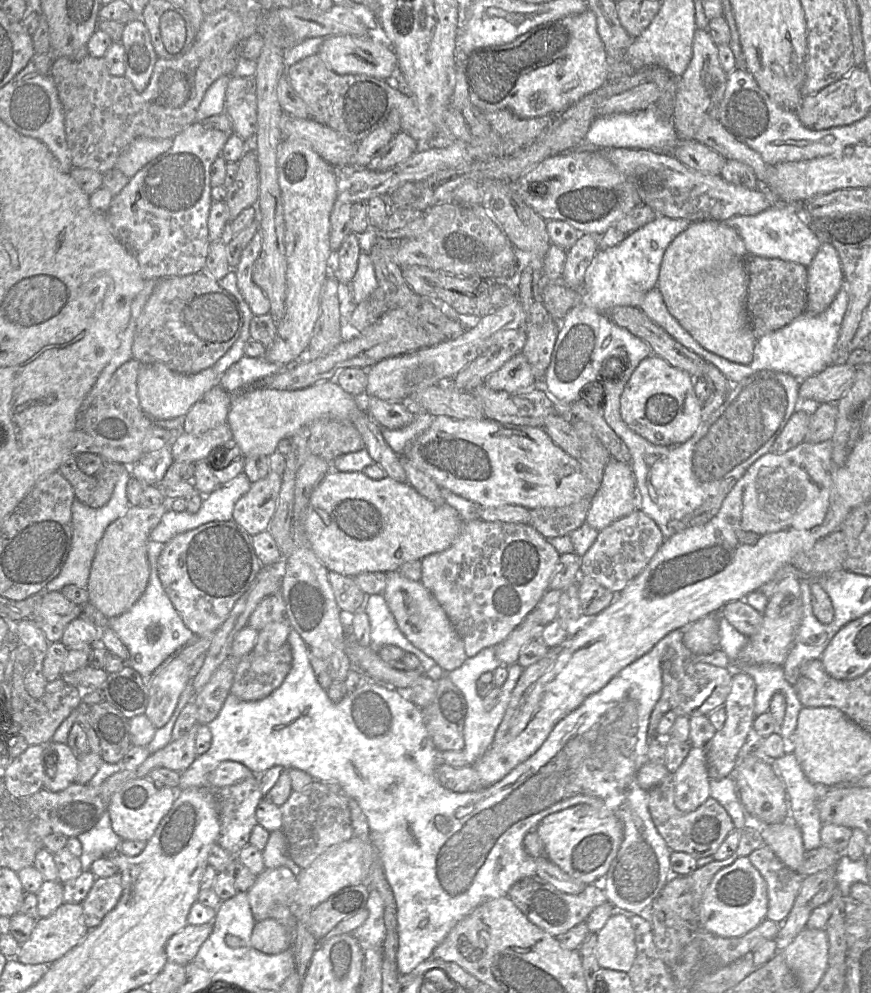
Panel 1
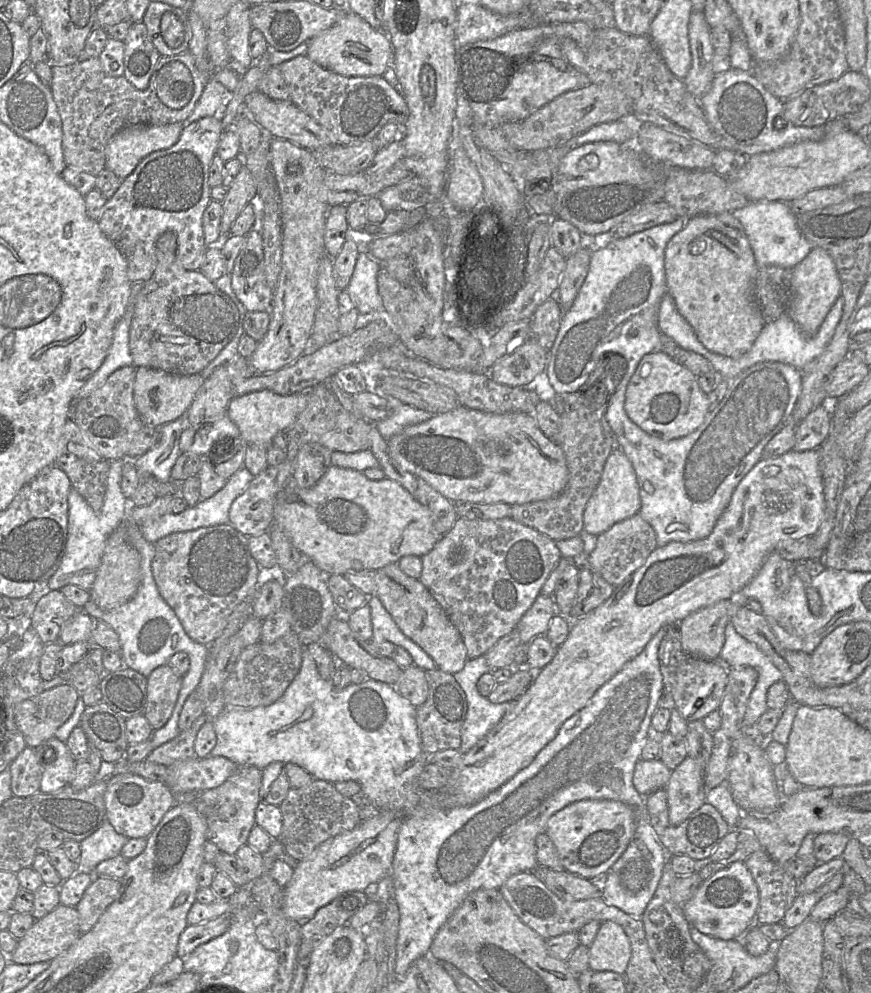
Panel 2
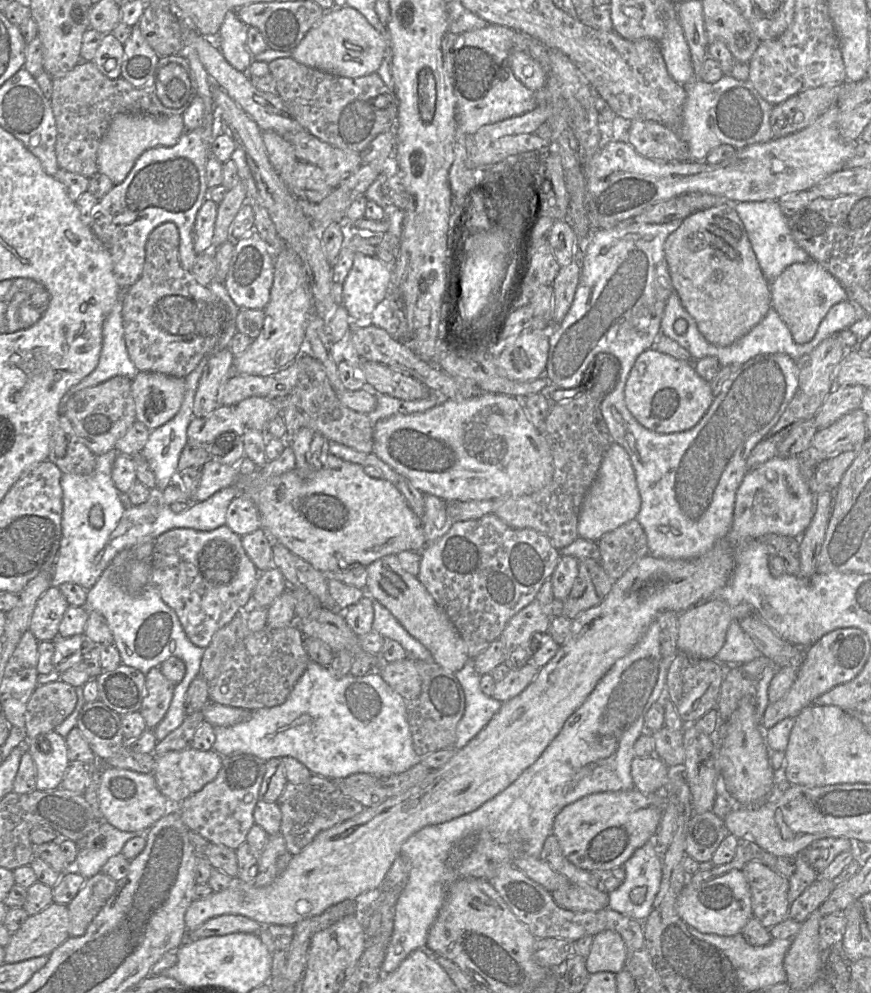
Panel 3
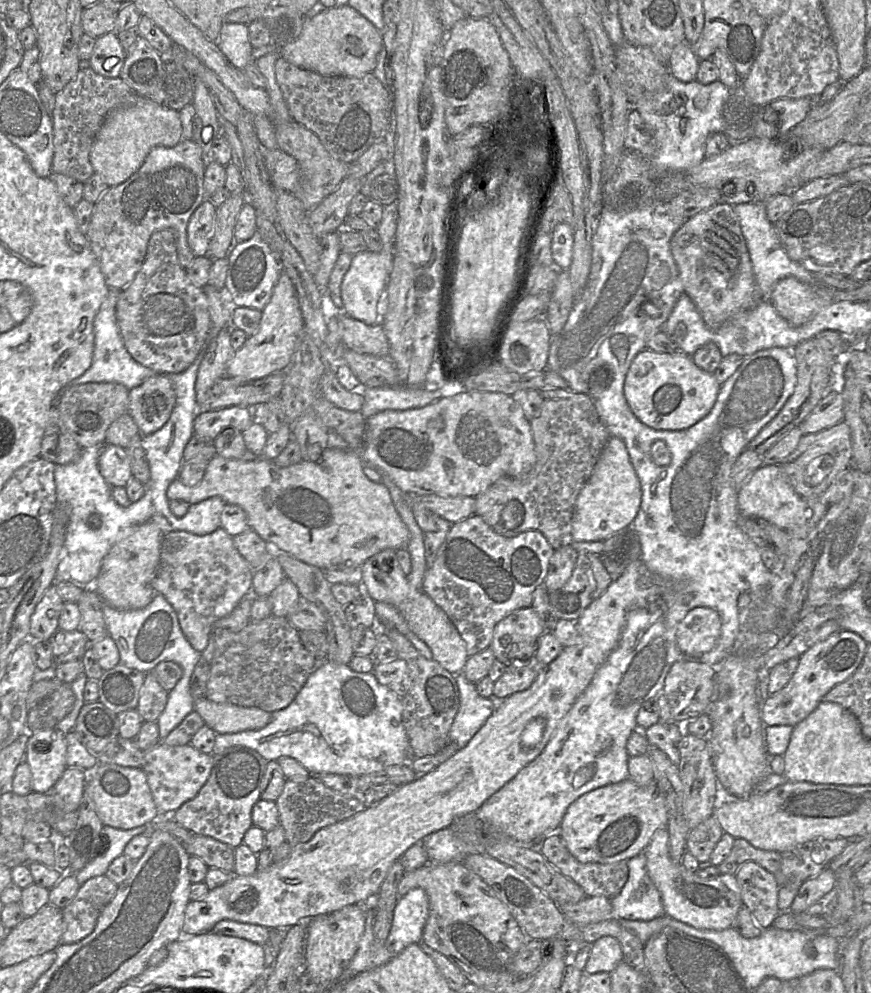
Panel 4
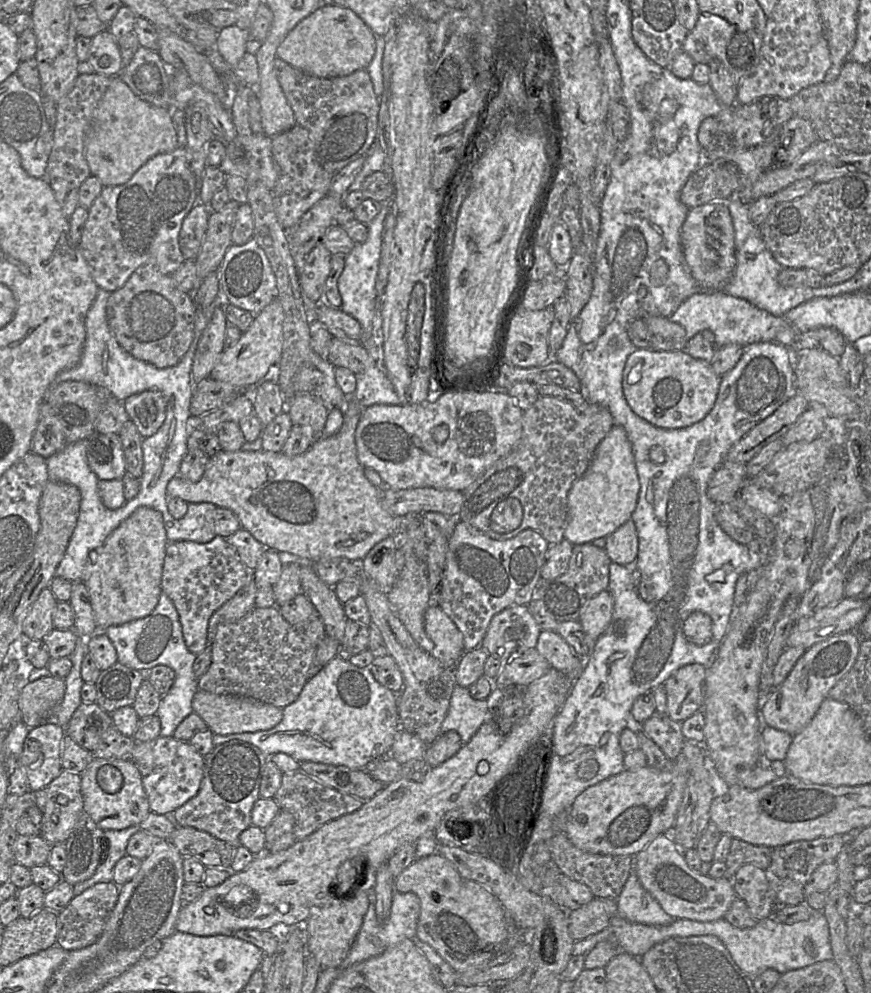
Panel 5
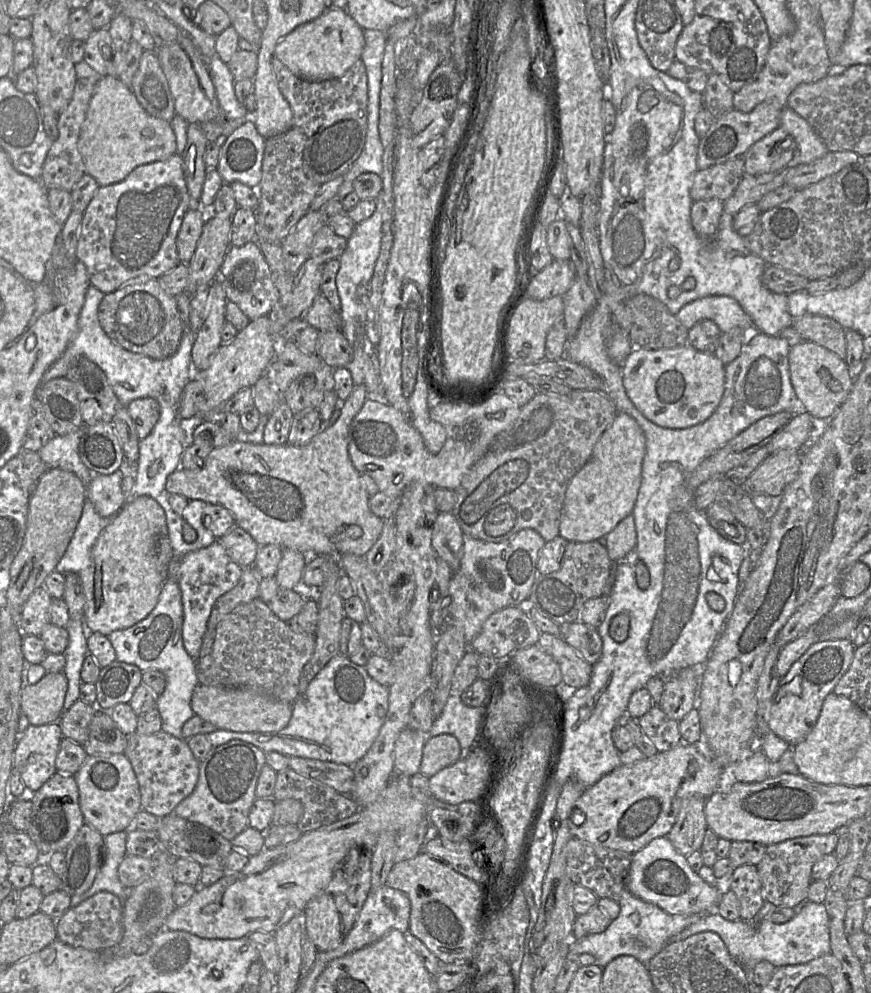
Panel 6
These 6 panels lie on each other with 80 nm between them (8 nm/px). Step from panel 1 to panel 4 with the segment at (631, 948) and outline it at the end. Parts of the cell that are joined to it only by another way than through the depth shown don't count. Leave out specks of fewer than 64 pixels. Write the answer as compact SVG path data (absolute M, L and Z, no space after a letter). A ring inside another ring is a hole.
M603 936L592 943L584 973L613 972L623 961L619 941L612 936Z

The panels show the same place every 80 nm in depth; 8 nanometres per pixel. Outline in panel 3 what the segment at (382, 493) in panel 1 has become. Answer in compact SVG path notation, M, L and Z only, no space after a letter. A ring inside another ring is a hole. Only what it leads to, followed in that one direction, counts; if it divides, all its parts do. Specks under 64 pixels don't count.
M328 454L322 466L311 476L301 477L295 469L273 477L251 479L240 494L249 496L256 504L261 529L283 544L292 553L328 575L354 567L367 567L386 556L402 551L421 552L427 545L421 518L409 506L400 490L386 479L368 476L364 467Z

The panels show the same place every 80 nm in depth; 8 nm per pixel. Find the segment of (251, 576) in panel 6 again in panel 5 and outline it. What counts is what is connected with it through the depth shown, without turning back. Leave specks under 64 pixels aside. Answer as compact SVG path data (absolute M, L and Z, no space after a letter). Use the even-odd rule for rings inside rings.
M249 578L246 584L210 617L207 630L206 645L212 645L217 628L222 623L233 623L255 607L255 599L258 592L253 578Z

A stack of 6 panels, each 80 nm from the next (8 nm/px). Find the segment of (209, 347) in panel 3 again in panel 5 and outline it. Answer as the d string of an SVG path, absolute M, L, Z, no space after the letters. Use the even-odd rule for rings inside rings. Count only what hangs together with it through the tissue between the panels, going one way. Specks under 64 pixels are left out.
M143 265L134 271L121 288L110 294L106 317L111 332L125 351L157 368L167 368L176 365L188 351L194 339L196 311L192 294L180 290L172 275L160 272L153 265Z

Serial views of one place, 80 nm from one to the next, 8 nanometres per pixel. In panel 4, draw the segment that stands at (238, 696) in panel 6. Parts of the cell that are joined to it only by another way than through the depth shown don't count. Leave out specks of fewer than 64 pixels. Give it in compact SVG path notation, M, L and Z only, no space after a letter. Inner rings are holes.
M206 696L194 701L194 711L200 714L205 725L216 734L259 730L268 725L272 717L271 712L258 707L216 703Z

